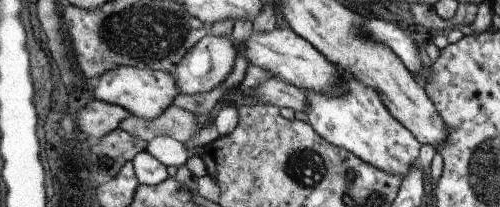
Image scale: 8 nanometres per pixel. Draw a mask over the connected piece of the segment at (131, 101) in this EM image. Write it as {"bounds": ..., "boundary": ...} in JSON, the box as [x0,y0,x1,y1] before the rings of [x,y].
{"bounds":[93,65,176,119],"boundary":[[[122,65],[119,68],[102,73],[95,84],[93,97],[96,100],[117,104],[127,110],[127,113],[143,119],[155,119],[161,115],[167,107],[172,105],[176,92],[176,81],[171,73],[139,69]]]}

